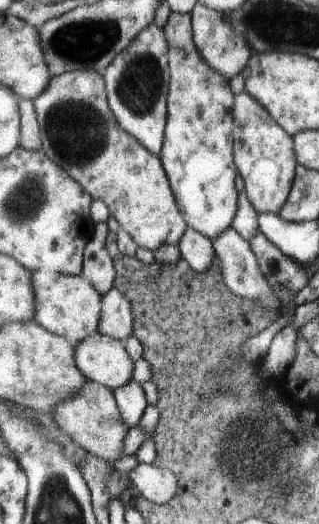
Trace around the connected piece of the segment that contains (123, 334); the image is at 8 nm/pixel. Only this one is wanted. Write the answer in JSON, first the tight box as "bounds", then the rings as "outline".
{"bounds":[98,289,134,341],"outline":[[[110,289],[102,298],[98,332],[124,341],[133,336],[133,327],[134,317],[130,301],[118,289]]]}

